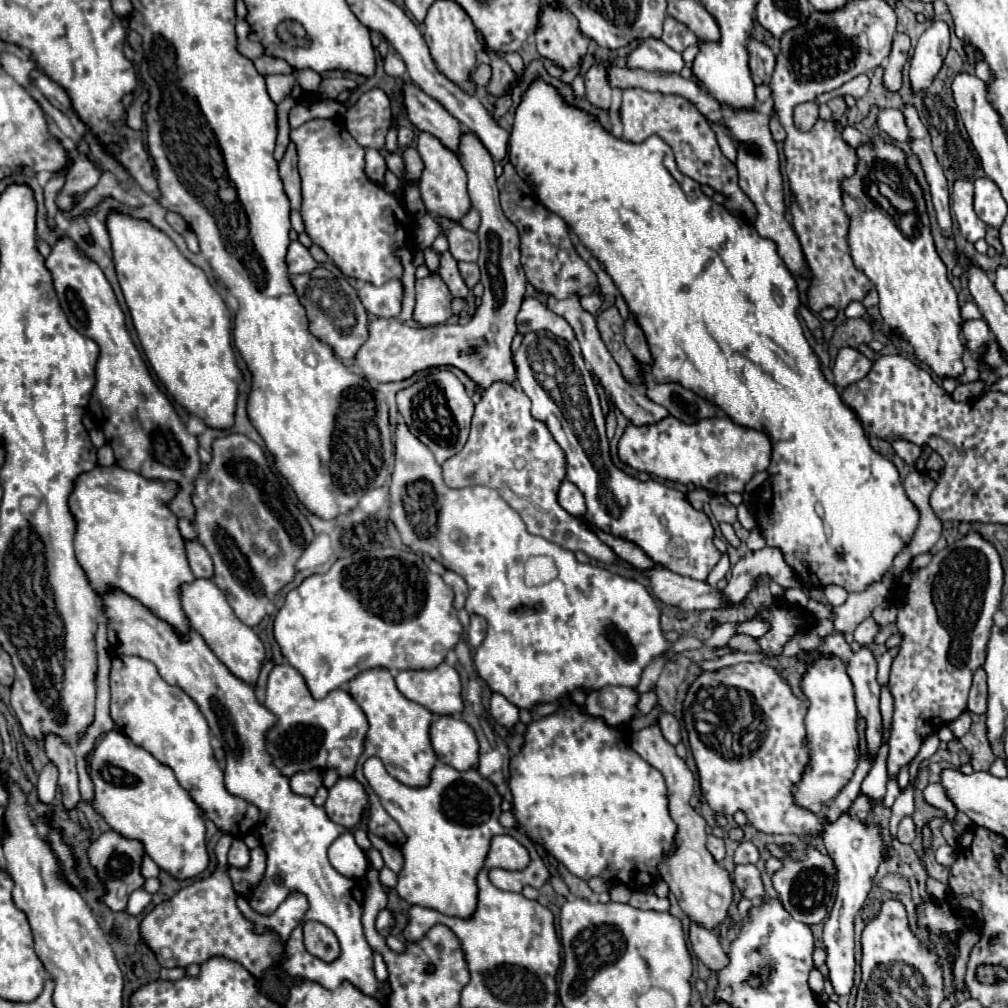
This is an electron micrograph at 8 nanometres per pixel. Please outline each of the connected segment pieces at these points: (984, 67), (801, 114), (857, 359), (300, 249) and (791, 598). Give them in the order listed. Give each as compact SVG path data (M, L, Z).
M984 60L976 63L975 75L983 80L987 85L991 84L994 80L994 74L987 62L985 62Z
M805 102L805 104L799 104L793 112L793 118L795 118L795 126L799 130L811 130L813 124L817 122L819 114L817 114L817 104L815 102Z
M841 348L833 366L833 374L835 374L835 384L837 386L849 386L851 382L857 382L859 378L863 378L869 370L871 370L873 362L863 356L857 348Z
M293 240L289 244L289 250L287 250L287 270L289 274L305 274L307 270L313 270L317 266L317 262L313 260L313 256L309 254L309 250L299 242L299 240Z
M793 586L793 588L787 588L785 590L785 600L793 606L799 606L799 608L805 608L807 602L809 602L809 596L805 594L805 590L801 586Z

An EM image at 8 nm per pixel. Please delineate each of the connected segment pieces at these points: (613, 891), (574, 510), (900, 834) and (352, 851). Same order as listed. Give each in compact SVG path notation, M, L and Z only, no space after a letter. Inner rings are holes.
M613 884L609 888L609 896L611 896L613 902L629 902L631 890L627 886L623 886L623 884Z
M563 480L561 488L559 488L559 504L573 516L585 514L585 498L583 498L581 490L569 480Z
M905 816L897 826L897 840L903 844L911 844L915 840L915 822L911 816Z
M345 832L343 838L337 838L329 846L329 862L339 874L347 878L363 878L367 872L365 854L355 844L355 838L351 832Z

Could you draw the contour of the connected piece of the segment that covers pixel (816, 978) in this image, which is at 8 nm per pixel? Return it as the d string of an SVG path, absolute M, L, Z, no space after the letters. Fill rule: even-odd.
M813 968L811 974L809 974L809 988L819 998L819 1002L823 1002L823 984L825 984L823 974L817 968Z

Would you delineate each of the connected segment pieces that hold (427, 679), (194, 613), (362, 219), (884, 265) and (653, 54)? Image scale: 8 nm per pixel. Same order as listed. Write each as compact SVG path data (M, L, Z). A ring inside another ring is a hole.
M447 662L433 670L403 670L395 678L401 694L433 714L459 716L463 712L461 678Z
M195 580L191 584L181 586L181 604L189 618L191 628L203 636L207 646L213 650L213 654L229 668L231 674L235 674L245 684L255 686L257 676L261 672L263 660L265 660L265 648L261 638L253 632L253 628L245 626L235 612L231 610L225 594L217 588L213 580Z
M339 118L331 120L311 120L303 126L291 130L291 140L297 146L299 152L299 176L301 176L301 218L305 224L305 232L309 234L311 242L325 250L325 254L333 260L333 264L349 278L369 282L373 286L381 286L383 282L395 280L403 276L403 264L395 252L403 246L407 246L413 238L413 220L395 194L387 194L379 184L373 184L367 180L363 166L365 166L365 150L343 130L343 124ZM329 154L329 166L323 176L323 156Z
M875 136L865 144L861 144L855 152L857 152L855 174L841 180L843 210L849 218L847 242L849 242L855 266L875 284L879 292L879 310L883 316L883 324L889 330L893 330L897 338L911 344L917 358L923 360L937 376L955 378L965 370L963 366L965 346L959 338L959 332L961 332L959 302L957 302L957 292L947 278L947 268L933 244L931 222L929 222L923 190L907 166L905 152L897 148L893 142L881 136Z
M647 38L639 42L635 50L631 50L625 58L627 68L641 68L647 72L681 72L683 58L679 52L669 48L659 38Z

